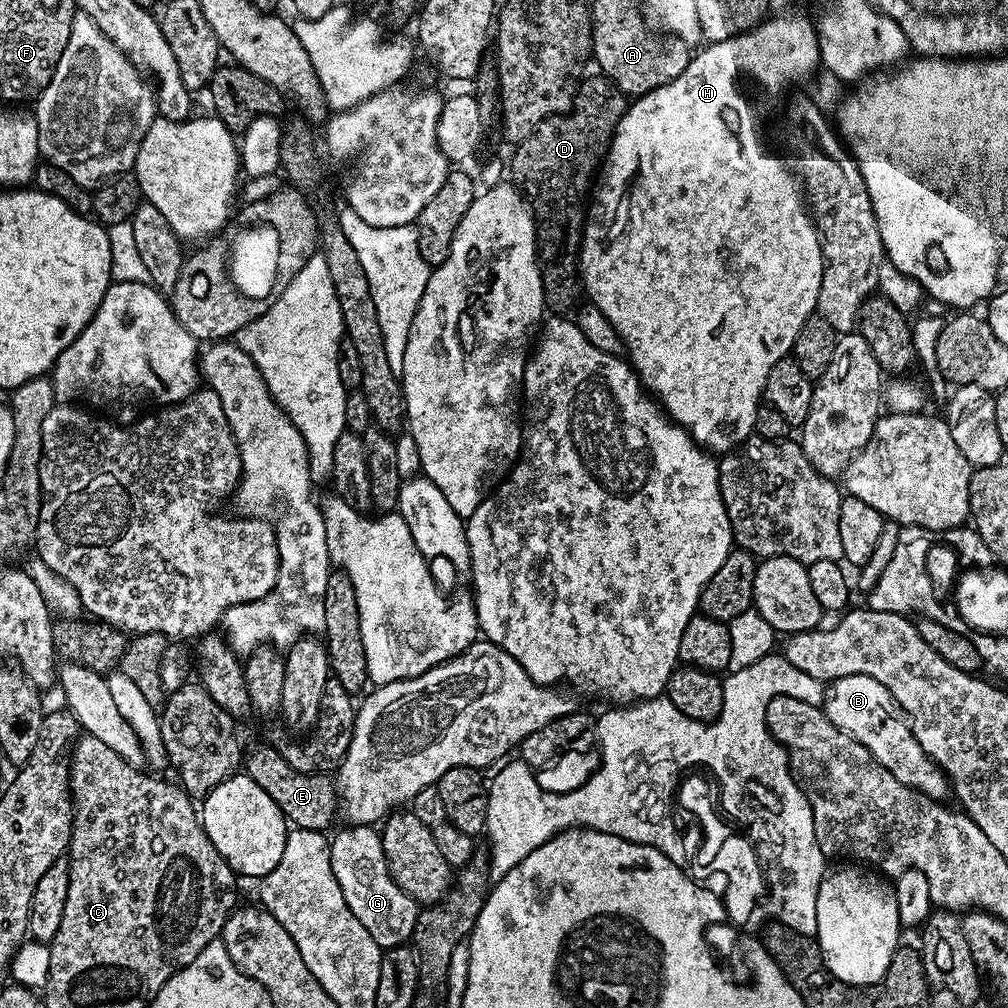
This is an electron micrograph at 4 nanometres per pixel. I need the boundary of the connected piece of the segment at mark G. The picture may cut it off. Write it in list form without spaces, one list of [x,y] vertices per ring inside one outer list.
[[[348,826],[345,832],[340,832],[331,837],[332,853],[330,862],[334,870],[334,878],[338,878],[338,886],[342,890],[342,899],[346,906],[362,922],[362,926],[370,932],[370,936],[378,944],[380,949],[398,948],[407,945],[412,938],[412,931],[416,925],[418,905],[411,896],[392,881],[388,875],[388,869],[384,866],[384,852],[380,848],[380,832],[372,826]]]

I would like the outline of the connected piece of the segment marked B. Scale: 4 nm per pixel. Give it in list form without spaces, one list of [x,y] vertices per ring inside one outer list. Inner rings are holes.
[[[869,676],[838,678],[827,685],[822,707],[824,713],[830,718],[830,722],[834,722],[834,726],[838,726],[840,732],[854,738],[862,746],[866,746],[866,750],[870,750],[873,758],[882,766],[886,766],[886,770],[890,770],[890,774],[894,774],[894,778],[898,778],[898,782],[916,789],[917,792],[926,793],[933,800],[943,801],[944,795],[949,795],[950,781],[944,775],[944,769],[937,768],[936,763],[926,754],[926,750],[922,750],[922,746],[918,746],[918,738],[914,738],[912,727],[909,726],[904,712],[896,704],[890,690],[886,690],[886,686],[882,686],[882,682],[874,682],[874,678]]]

